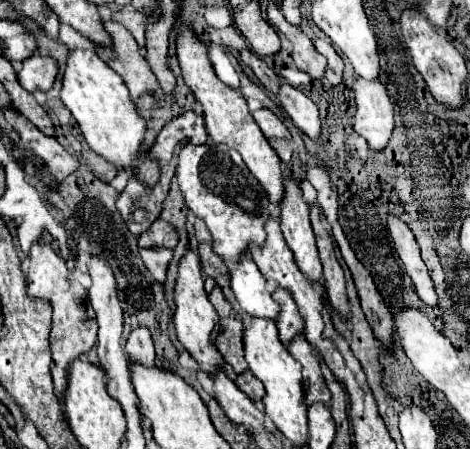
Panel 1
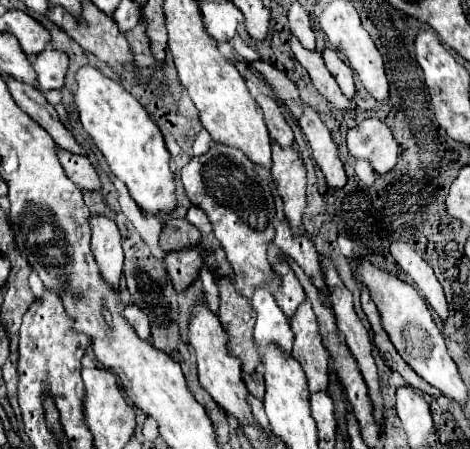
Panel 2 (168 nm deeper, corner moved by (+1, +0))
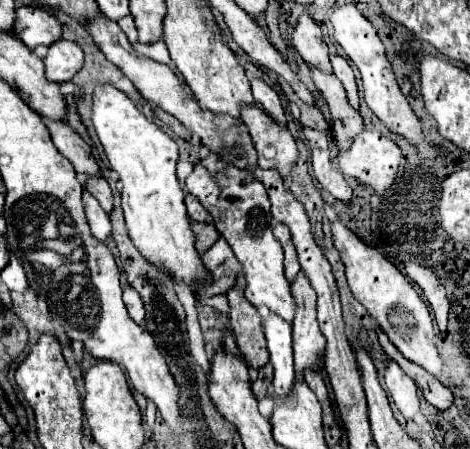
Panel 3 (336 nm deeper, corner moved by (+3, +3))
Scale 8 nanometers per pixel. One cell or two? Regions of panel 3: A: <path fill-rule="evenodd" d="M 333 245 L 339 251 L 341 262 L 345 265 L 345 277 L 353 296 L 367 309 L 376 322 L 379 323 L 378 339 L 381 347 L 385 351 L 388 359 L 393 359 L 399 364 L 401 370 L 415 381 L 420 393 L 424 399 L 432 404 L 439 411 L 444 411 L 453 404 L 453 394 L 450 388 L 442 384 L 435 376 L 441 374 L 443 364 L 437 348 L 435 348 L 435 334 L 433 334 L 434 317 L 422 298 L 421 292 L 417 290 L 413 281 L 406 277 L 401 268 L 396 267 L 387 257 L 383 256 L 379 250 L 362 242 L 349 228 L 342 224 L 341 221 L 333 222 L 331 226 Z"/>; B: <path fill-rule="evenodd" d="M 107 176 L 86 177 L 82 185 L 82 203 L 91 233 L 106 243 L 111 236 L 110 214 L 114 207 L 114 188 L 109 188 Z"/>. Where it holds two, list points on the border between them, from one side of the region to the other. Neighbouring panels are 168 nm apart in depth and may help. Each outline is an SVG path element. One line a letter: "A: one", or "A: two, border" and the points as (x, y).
A: two, border (380, 330), (408, 359), (421, 365), (434, 376)
B: two, border (83, 184), (96, 200), (109, 215)

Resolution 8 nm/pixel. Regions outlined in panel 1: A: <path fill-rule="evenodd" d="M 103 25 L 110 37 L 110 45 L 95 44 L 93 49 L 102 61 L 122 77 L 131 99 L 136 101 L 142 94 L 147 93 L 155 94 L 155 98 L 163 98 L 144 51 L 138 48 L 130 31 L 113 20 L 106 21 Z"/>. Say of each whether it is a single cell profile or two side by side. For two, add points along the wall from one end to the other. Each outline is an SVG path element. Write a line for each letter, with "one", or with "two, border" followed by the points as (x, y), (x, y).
A: one

